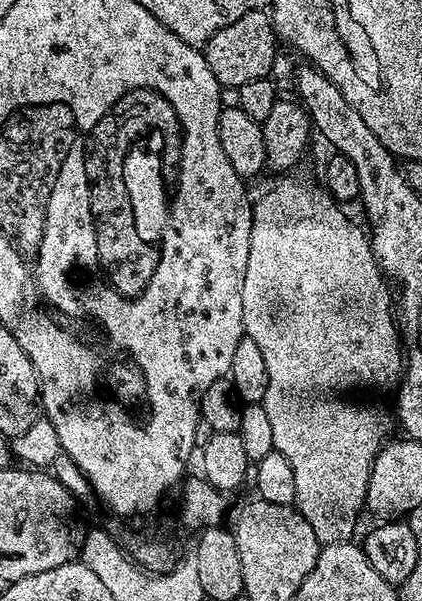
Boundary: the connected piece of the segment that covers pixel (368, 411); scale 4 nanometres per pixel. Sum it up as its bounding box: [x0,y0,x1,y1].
[243,181,405,545]

